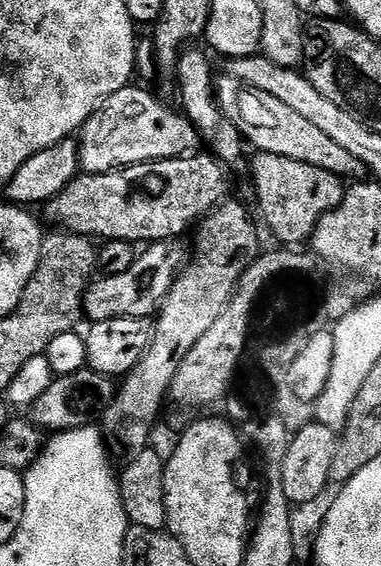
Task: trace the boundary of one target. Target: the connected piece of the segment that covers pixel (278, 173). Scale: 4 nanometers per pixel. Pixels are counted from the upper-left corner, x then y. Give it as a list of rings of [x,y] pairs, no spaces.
[[[264,154],[258,155],[256,158],[258,160],[253,164],[253,184],[257,187],[257,200],[261,203],[261,216],[265,219],[266,226],[273,231],[274,238],[285,243],[282,245],[301,246],[304,240],[306,243],[312,237],[317,223],[327,213],[334,212],[338,206],[345,202],[346,185],[327,170],[321,170],[315,166],[307,166],[307,162],[282,160],[278,157]]]

